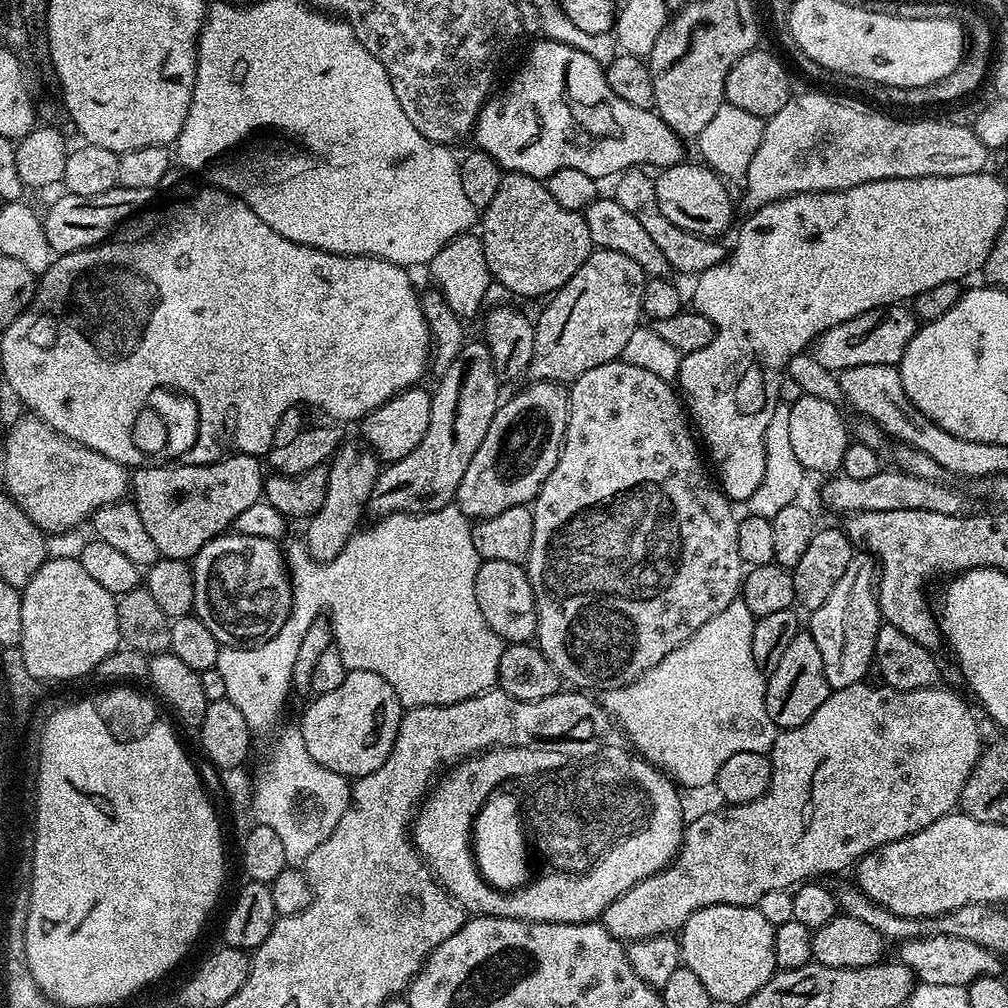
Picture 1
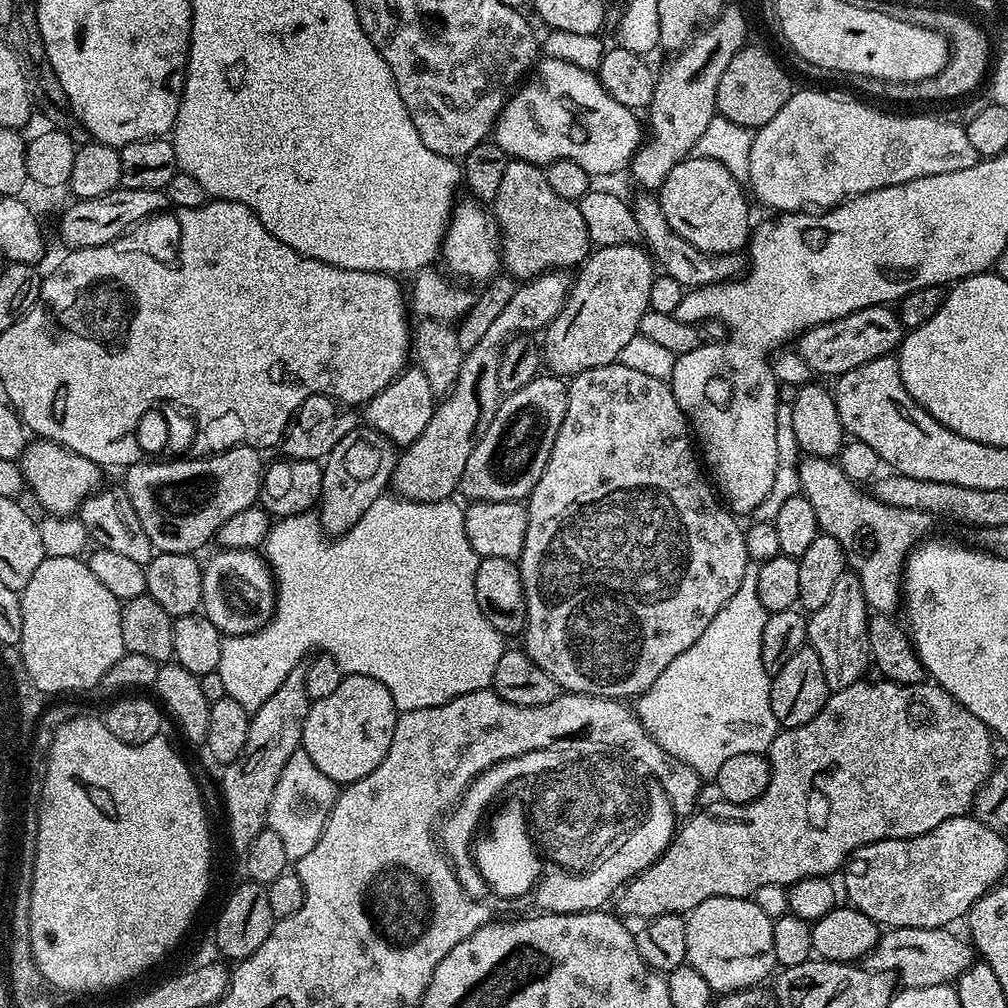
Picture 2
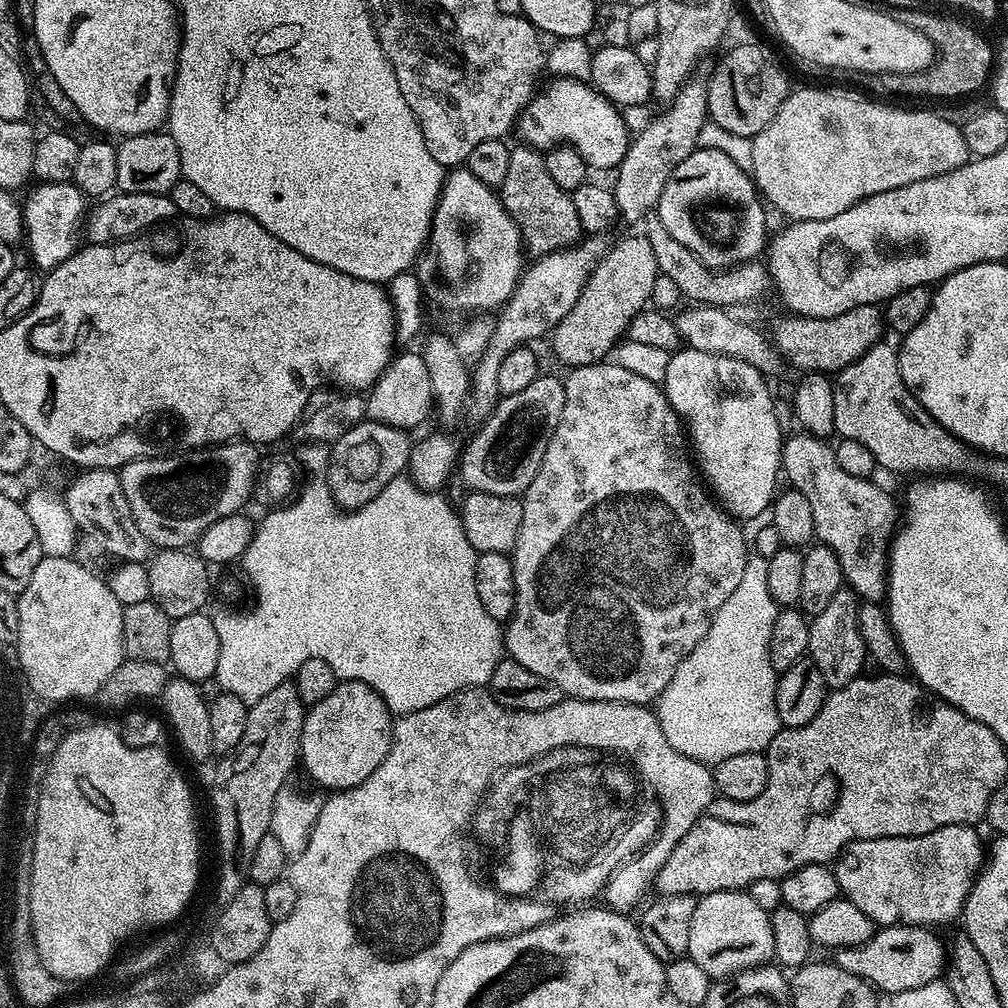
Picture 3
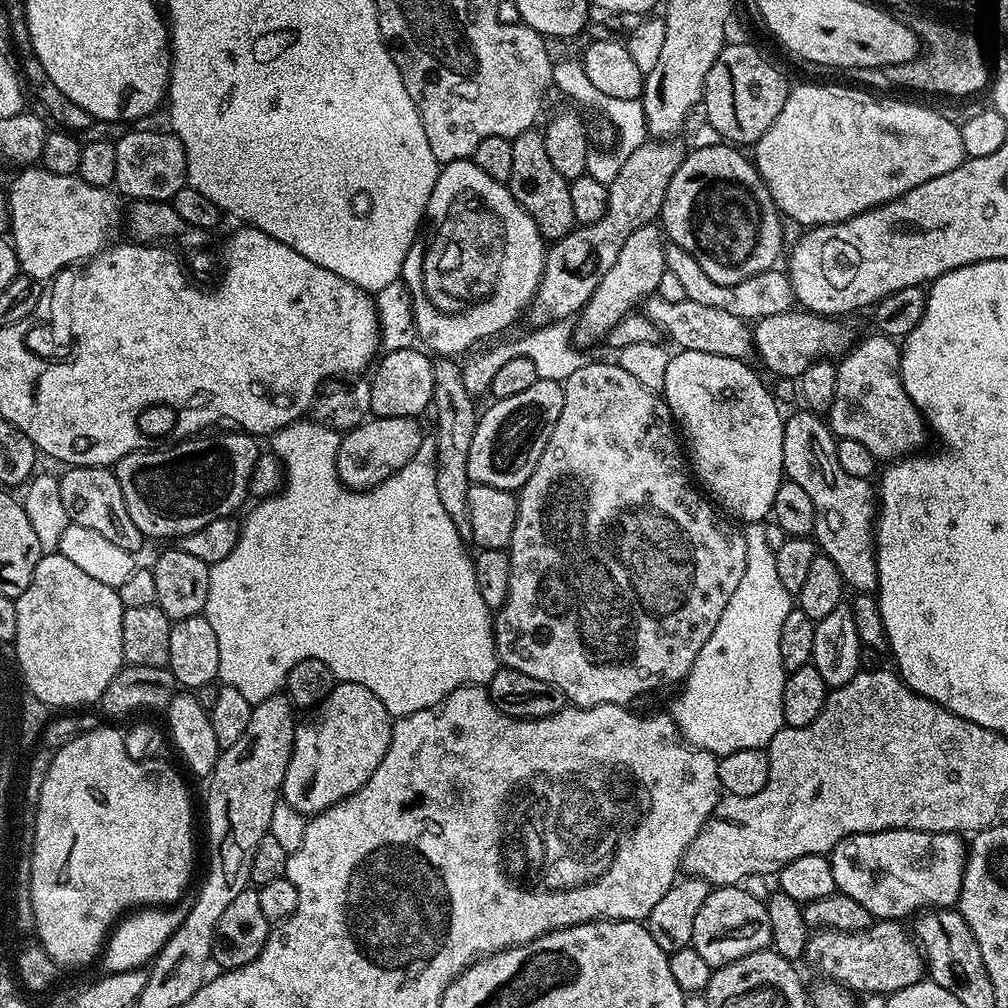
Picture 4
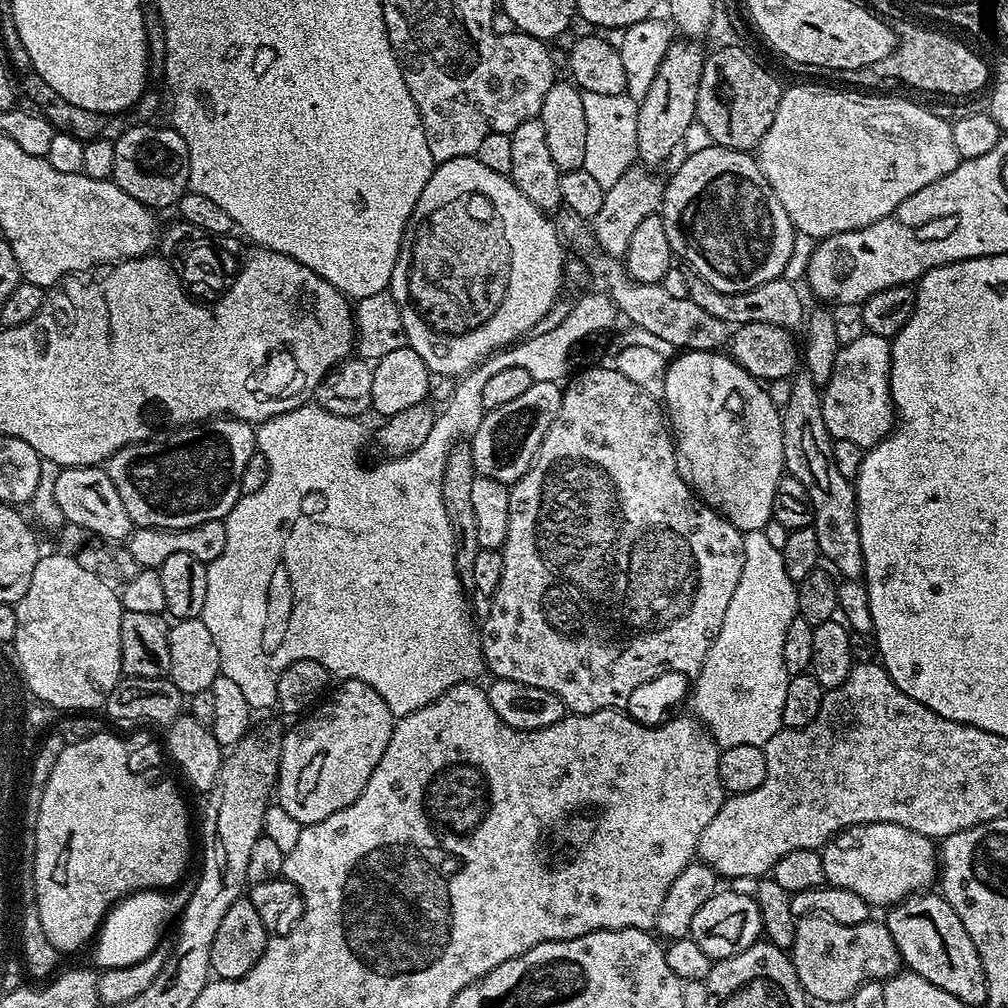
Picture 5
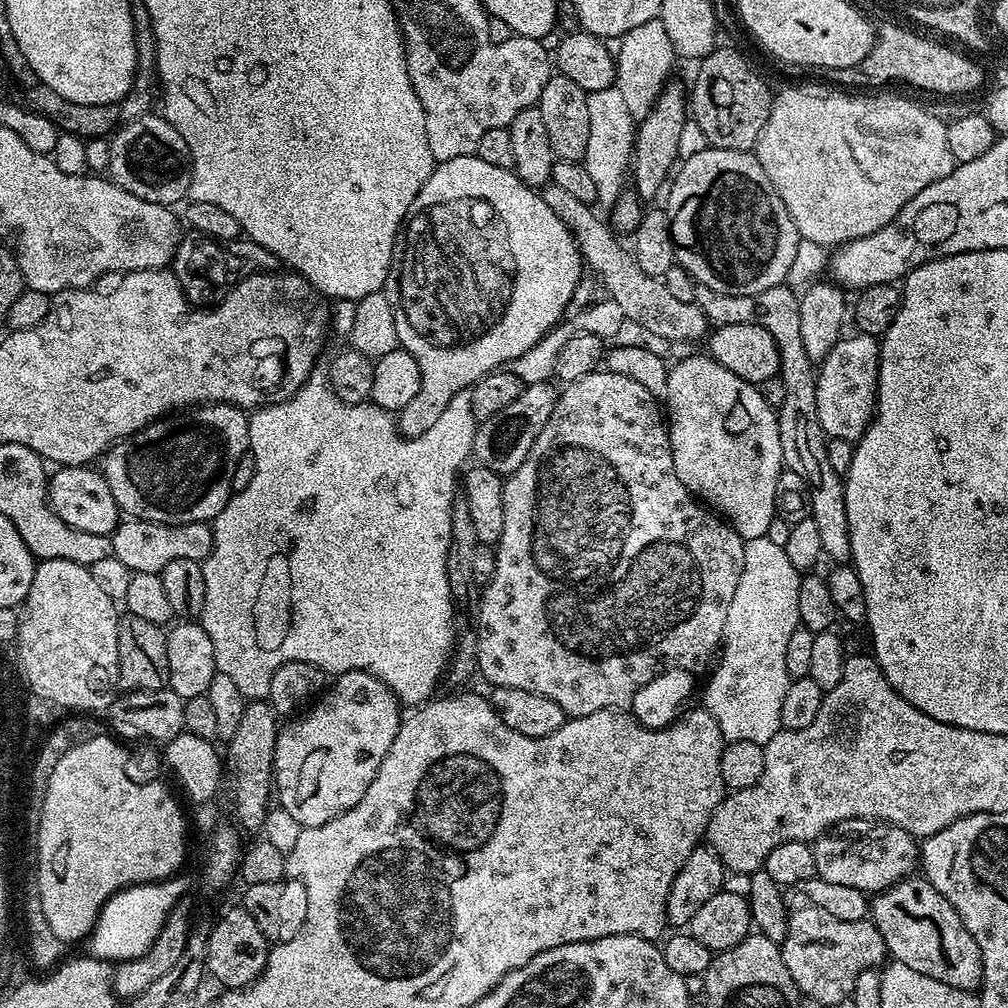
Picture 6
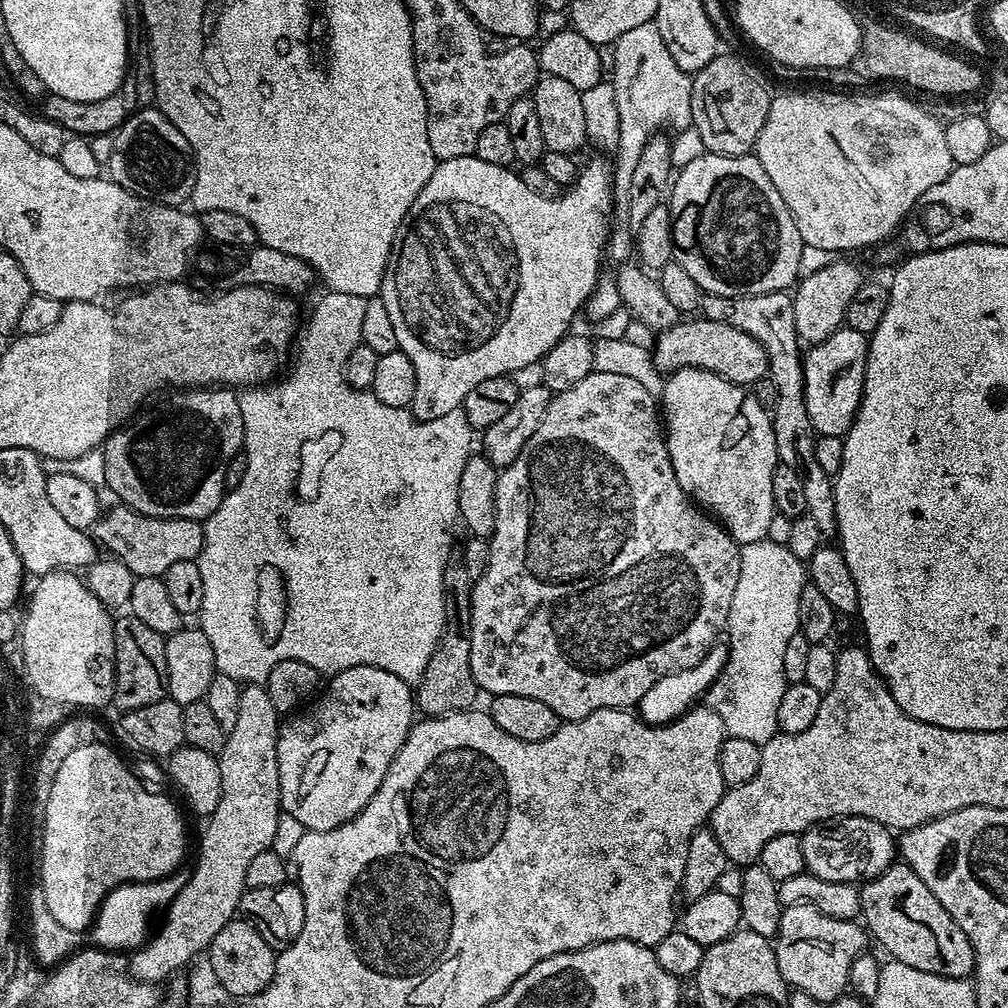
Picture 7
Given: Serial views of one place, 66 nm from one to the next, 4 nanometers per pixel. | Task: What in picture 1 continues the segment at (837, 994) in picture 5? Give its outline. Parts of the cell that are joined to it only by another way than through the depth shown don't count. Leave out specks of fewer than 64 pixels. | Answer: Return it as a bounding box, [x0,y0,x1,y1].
[899,936,1001,990]

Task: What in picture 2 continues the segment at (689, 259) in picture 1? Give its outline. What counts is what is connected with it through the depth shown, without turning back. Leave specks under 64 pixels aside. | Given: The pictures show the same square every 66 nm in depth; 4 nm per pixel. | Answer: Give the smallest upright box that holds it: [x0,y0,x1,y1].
[631,195,746,290]

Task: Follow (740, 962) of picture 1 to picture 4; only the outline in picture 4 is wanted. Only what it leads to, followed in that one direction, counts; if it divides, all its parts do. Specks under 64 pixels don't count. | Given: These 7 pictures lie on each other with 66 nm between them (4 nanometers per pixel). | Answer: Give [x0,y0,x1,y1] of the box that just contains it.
[691,886,771,970]

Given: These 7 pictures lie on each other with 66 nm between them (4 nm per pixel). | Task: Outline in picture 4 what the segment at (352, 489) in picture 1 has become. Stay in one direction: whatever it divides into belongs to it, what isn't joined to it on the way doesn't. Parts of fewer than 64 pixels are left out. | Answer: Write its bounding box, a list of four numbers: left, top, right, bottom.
[336,416,426,490]

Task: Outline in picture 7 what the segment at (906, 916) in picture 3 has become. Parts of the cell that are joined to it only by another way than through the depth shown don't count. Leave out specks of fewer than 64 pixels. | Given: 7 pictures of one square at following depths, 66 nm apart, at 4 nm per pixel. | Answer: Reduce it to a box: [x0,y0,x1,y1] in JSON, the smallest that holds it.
[800,816,898,885]

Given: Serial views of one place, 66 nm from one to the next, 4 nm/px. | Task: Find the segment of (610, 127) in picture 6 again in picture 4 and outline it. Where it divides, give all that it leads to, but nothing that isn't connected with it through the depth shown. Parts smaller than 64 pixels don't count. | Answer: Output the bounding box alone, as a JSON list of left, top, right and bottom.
[552,59,649,185]

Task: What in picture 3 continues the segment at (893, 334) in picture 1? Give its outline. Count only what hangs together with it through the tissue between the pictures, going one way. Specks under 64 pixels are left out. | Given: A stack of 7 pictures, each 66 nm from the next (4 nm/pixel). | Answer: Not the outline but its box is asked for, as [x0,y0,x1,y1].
[770,304,886,374]

